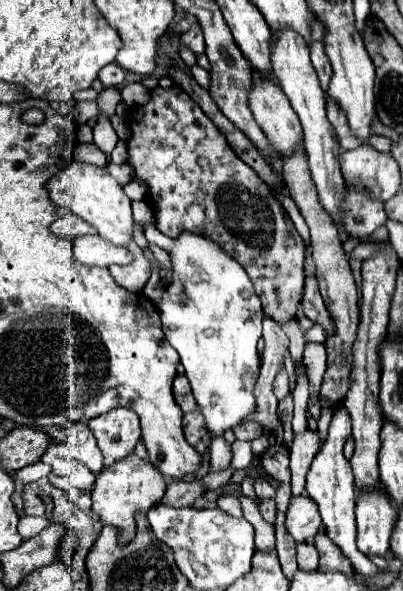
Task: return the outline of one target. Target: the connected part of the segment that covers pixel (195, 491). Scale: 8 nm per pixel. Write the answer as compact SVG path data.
M172 480L162 498L162 504L172 508L184 508L184 506L192 506L202 494L204 494L204 486L200 480L194 480L190 484L182 480Z

